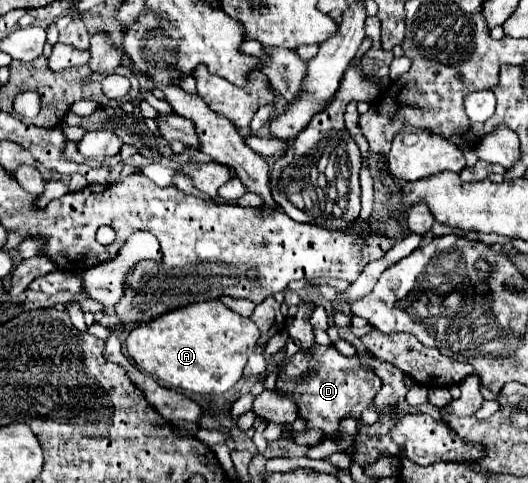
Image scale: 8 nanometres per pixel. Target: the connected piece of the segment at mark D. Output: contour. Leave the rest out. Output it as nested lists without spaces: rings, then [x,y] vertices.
[[[316,344],[312,358],[306,358],[300,352],[292,356],[280,374],[276,388],[278,392],[292,396],[298,406],[298,416],[308,420],[306,428],[322,428],[326,436],[334,436],[340,420],[350,416],[360,420],[360,412],[372,406],[372,398],[382,388],[382,382],[368,366],[360,364],[358,356],[348,358],[333,350],[333,345]]]

